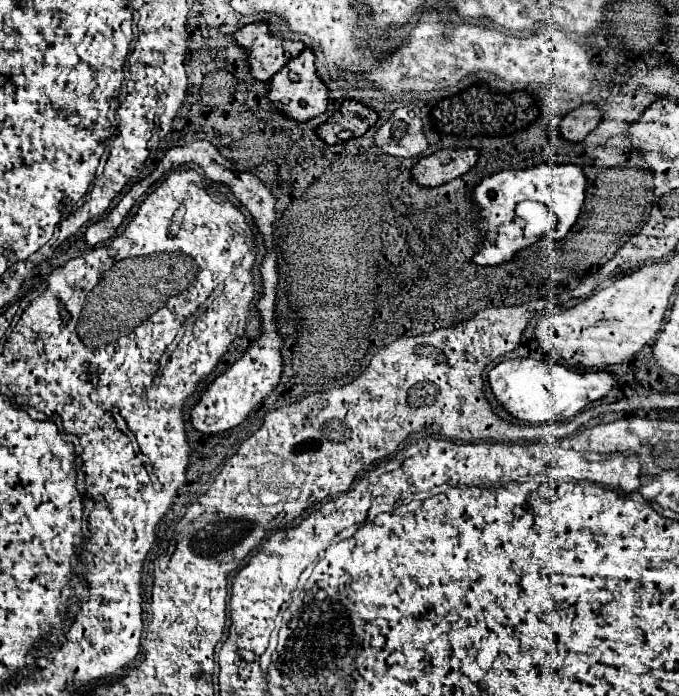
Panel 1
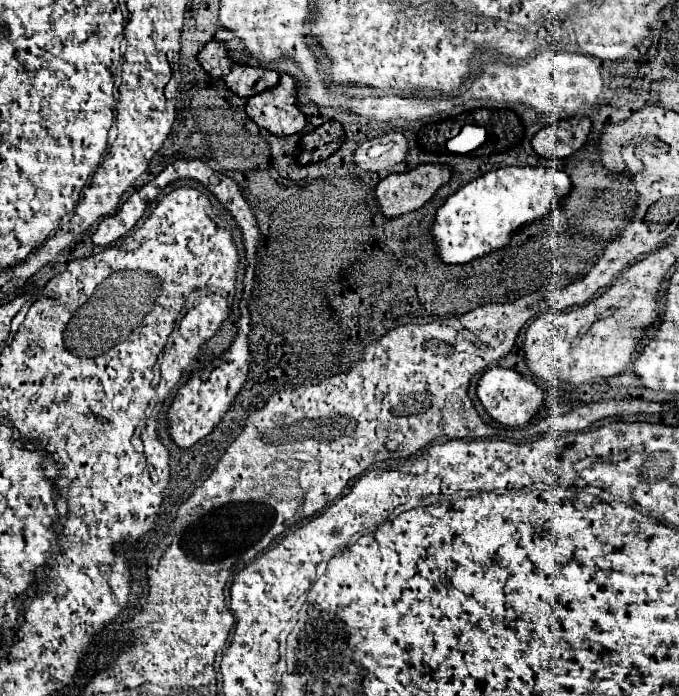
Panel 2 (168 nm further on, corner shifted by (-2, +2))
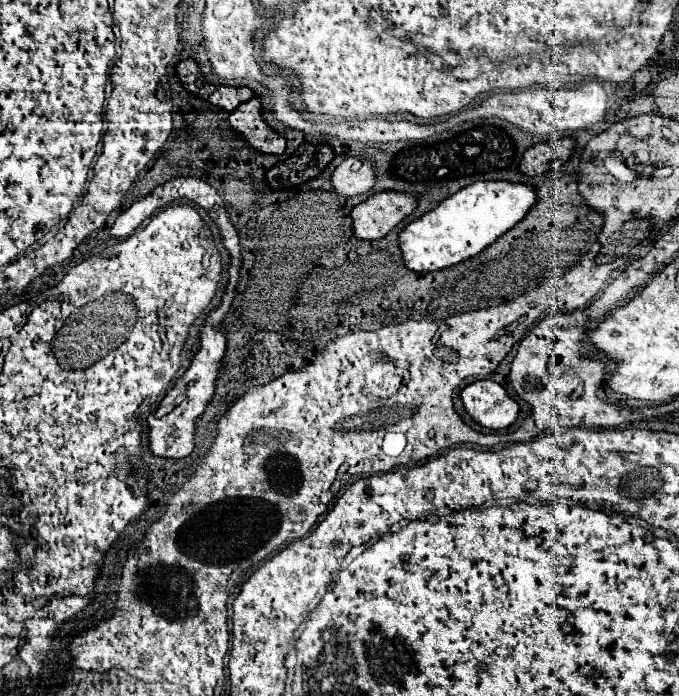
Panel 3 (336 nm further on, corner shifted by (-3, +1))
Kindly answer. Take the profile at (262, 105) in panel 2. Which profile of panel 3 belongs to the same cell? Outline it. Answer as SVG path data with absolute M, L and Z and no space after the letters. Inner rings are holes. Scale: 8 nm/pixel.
M253 97L251 101L239 105L229 115L229 123L235 131L239 131L249 145L259 149L261 153L283 153L287 147L287 139L267 125L263 119L263 105L259 97Z

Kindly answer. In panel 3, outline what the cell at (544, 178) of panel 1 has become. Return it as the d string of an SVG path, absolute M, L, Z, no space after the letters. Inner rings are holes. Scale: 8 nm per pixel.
M505 179L471 183L401 231L399 243L405 265L417 273L427 273L463 263L481 253L485 247L493 245L501 235L515 227L535 203L537 189L529 183L511 183Z

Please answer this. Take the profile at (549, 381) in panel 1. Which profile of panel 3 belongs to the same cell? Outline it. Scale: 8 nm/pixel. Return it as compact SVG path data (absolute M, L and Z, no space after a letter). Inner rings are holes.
M479 379L461 393L467 413L487 429L505 429L519 415L519 403L509 397L507 389L491 379Z

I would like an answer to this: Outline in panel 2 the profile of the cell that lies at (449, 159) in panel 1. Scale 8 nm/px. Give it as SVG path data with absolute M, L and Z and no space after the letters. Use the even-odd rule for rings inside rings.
M418 166L406 174L390 174L376 186L378 208L382 216L390 220L414 212L448 180L450 170L446 166Z

